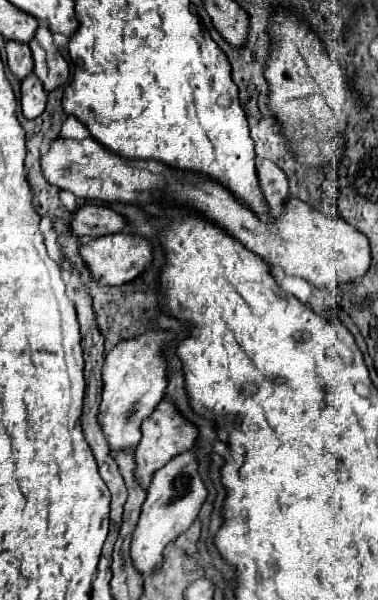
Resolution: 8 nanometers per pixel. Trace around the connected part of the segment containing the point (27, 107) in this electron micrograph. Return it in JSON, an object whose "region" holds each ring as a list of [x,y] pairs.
{"region":[[[35,75],[23,79],[21,85],[21,107],[27,119],[35,119],[45,111],[47,105],[47,91],[43,89],[41,81]]]}

